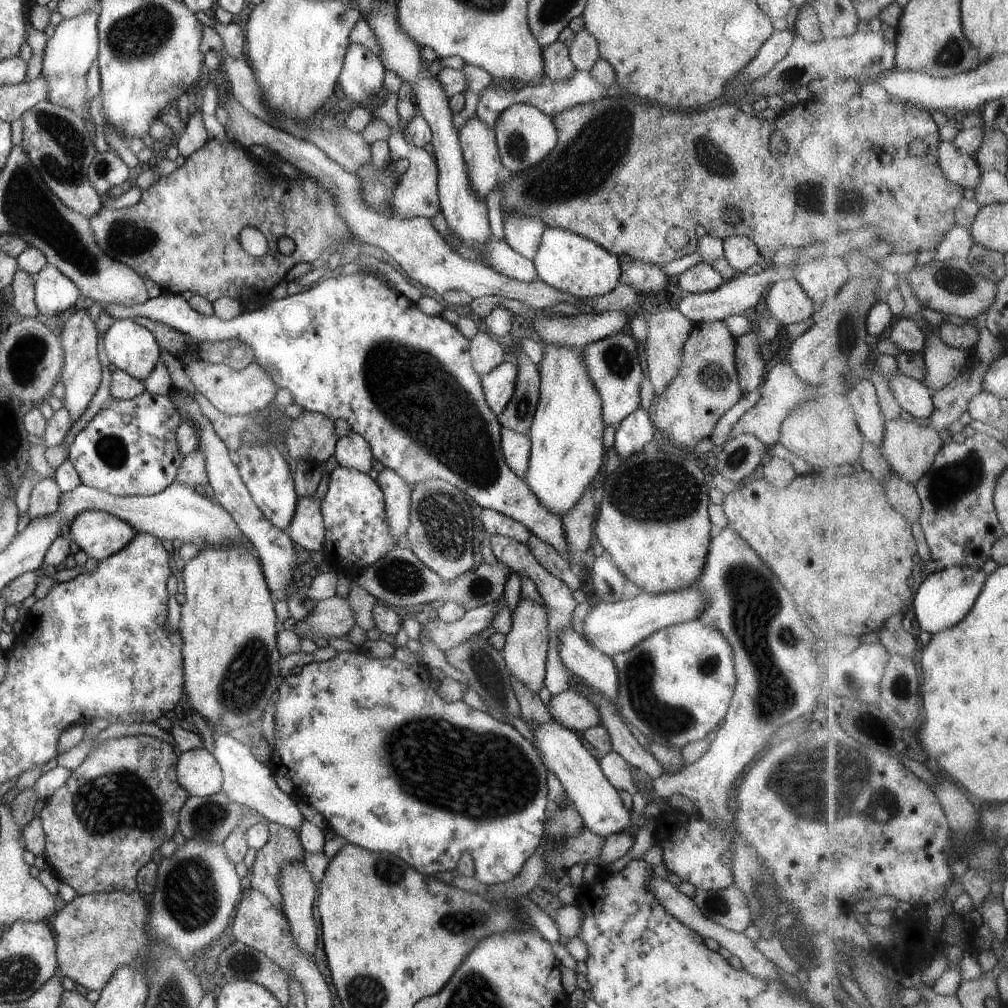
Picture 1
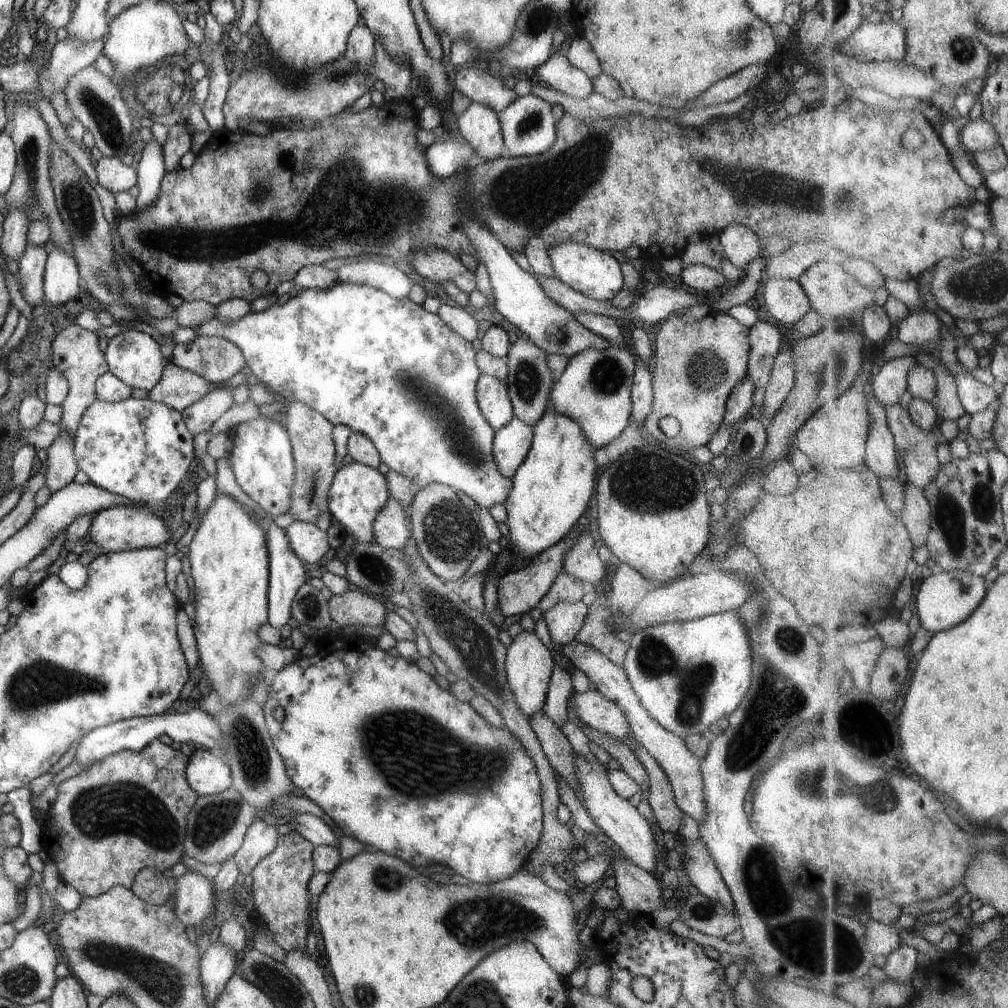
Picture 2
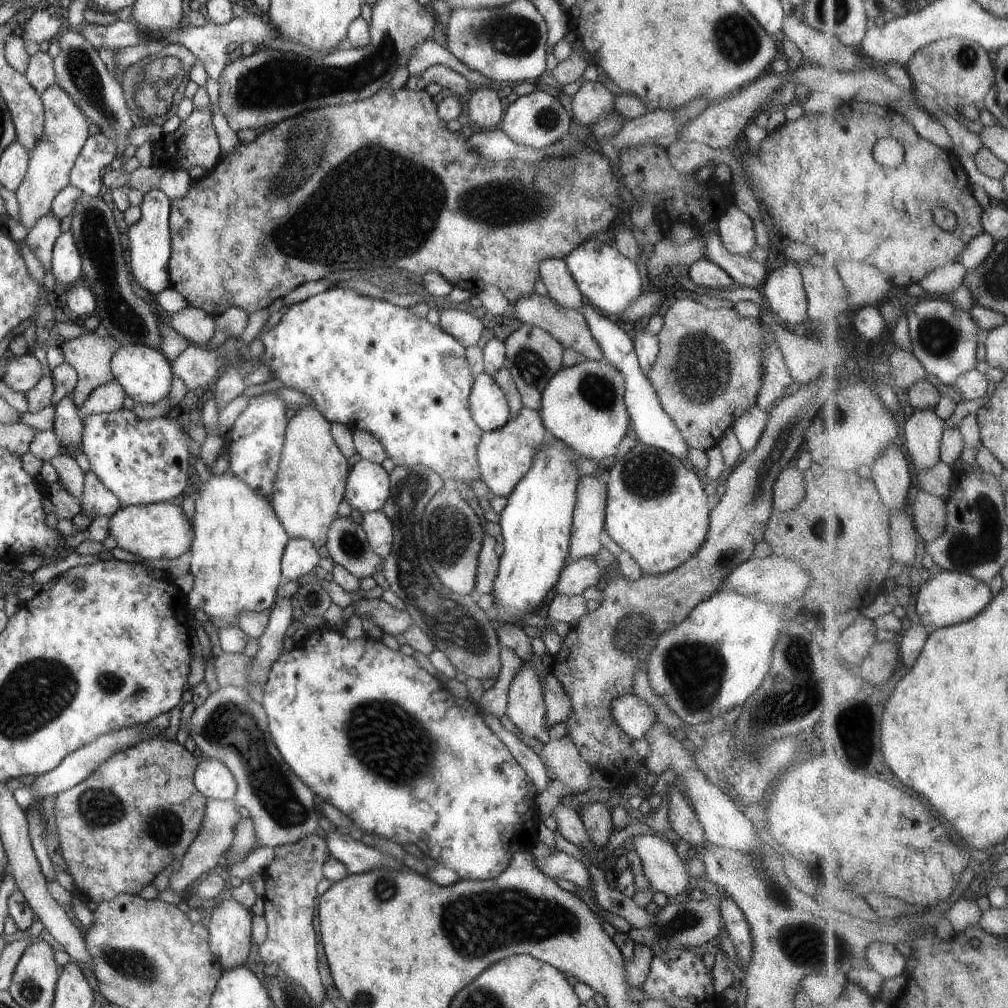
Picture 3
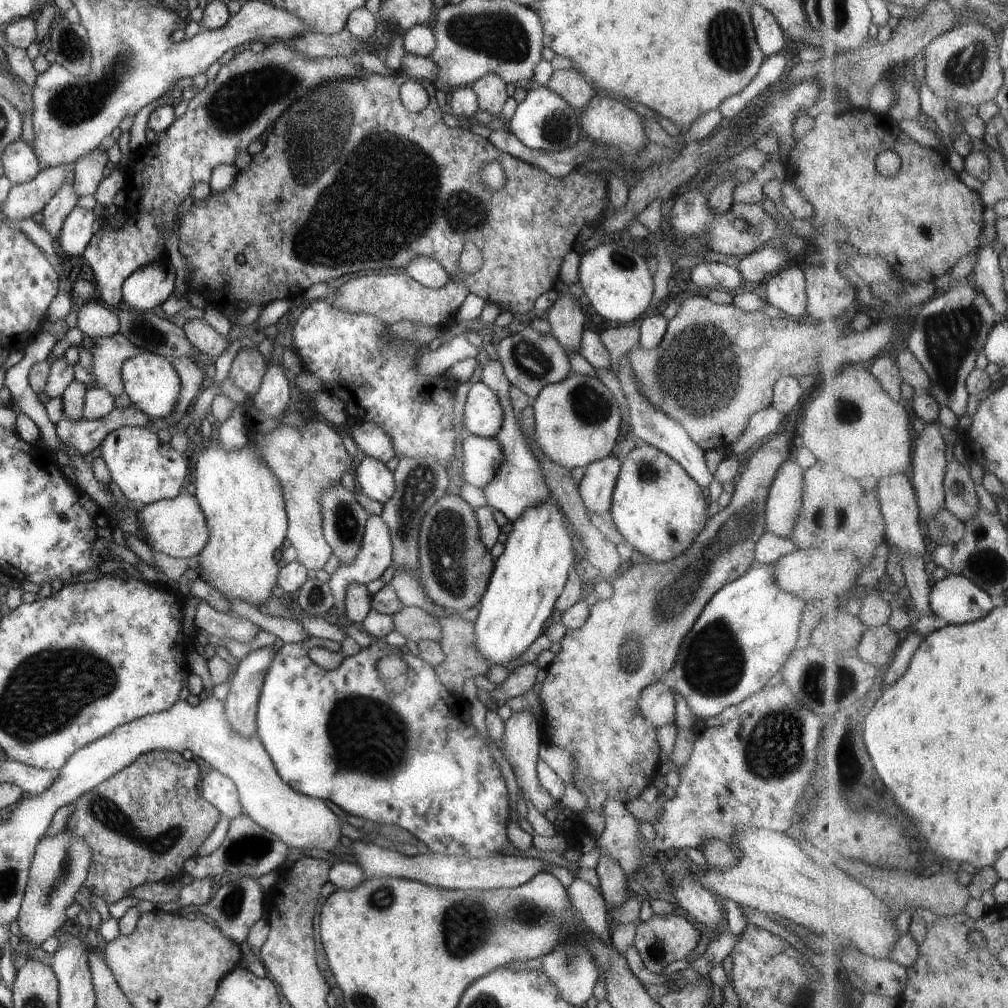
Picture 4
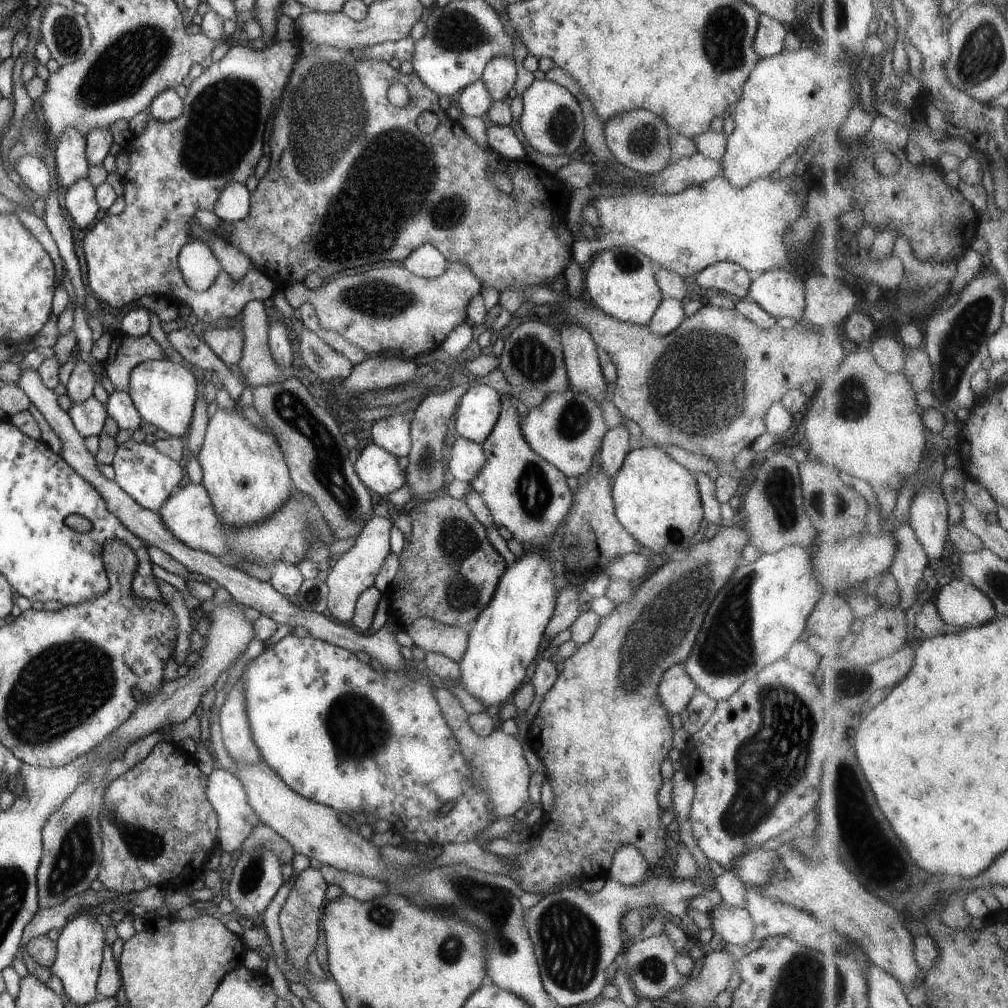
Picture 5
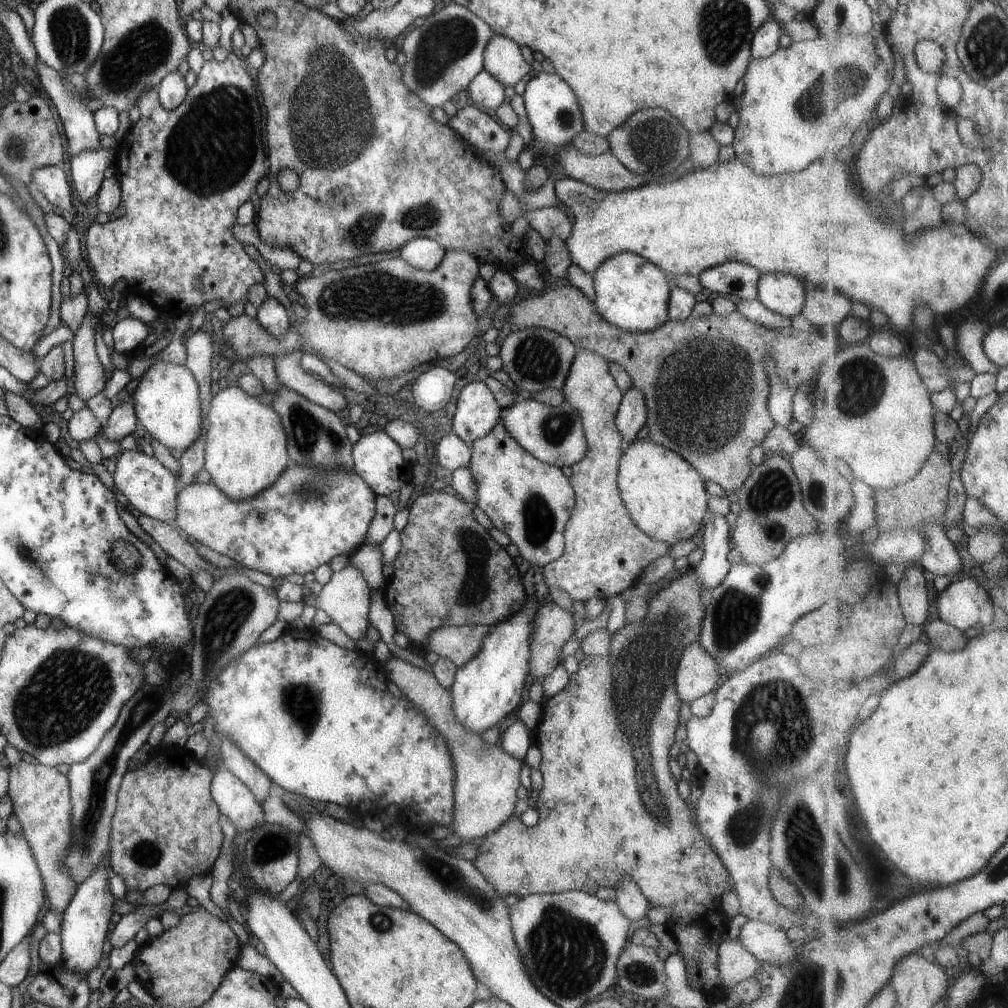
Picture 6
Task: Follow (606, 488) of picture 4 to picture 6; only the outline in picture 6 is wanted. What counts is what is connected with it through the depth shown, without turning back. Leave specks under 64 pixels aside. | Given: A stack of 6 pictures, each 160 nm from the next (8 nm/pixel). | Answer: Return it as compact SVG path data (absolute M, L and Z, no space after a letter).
M631 386L622 392L622 400L614 416L616 430L621 434L621 449L625 451L638 430L645 425L647 410L643 394Z

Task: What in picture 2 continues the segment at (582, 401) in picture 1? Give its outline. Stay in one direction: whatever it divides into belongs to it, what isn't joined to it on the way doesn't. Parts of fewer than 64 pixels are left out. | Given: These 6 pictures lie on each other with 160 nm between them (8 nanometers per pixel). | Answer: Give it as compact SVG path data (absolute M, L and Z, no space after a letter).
M548 404L541 418L532 427L533 434L529 450L524 461L513 473L512 485L503 504L506 510L504 524L510 536L507 548L518 567L529 562L548 546L555 544L576 525L575 521L583 514L593 494L595 468L597 468L593 459L595 450L587 442L576 420L556 413L556 410Z

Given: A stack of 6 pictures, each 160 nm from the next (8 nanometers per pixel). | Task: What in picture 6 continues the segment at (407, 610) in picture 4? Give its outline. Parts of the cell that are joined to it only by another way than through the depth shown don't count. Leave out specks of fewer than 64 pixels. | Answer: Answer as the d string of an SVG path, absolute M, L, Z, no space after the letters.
M460 625L438 628L429 634L427 651L451 660L455 667L466 665L475 658L481 640L487 638L490 628L484 625Z

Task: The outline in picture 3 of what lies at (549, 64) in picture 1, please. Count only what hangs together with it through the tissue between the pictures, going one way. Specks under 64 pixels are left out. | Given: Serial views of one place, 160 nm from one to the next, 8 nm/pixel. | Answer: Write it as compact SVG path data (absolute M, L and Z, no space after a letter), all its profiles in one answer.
M583 82L572 98L573 116L585 128L616 112L615 96L601 83Z

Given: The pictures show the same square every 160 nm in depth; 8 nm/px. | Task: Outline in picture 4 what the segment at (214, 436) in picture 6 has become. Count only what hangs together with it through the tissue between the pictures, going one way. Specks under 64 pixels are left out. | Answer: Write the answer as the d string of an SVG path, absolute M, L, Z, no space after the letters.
M218 442L215 446L211 446L211 443L207 443L205 449L201 450L197 462L195 462L195 490L193 496L198 502L199 508L202 510L202 514L205 517L206 529L208 532L207 542L205 546L198 552L198 577L206 584L219 591L224 597L229 599L239 599L240 601L247 601L253 606L261 605L271 597L271 588L276 585L278 570L280 569L279 554L283 549L283 540L286 536L286 512L284 509L284 500L280 489L280 484L274 474L271 474L269 467L263 462L257 452L255 446L247 443L243 448L239 450L226 451Z

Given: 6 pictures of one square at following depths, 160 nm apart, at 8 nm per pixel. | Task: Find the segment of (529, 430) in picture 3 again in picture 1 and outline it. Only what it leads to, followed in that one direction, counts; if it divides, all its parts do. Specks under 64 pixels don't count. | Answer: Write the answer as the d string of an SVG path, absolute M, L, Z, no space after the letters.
M500 428L500 449L505 464L520 478L524 478L529 462L529 439L525 434Z

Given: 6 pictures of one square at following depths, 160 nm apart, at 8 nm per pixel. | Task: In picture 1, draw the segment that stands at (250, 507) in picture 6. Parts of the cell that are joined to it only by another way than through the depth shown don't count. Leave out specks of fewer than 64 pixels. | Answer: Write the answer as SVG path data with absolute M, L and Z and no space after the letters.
M103 511L80 512L68 524L72 540L87 558L99 562L113 555L135 534L128 524Z

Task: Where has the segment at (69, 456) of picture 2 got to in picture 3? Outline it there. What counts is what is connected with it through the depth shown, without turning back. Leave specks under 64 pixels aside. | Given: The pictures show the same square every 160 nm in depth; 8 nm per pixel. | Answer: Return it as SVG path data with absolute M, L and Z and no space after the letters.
M71 394L63 396L54 405L54 422L53 432L59 440L59 444L63 444L65 452L63 455L76 458L80 454L79 442L81 441L81 432L83 432L83 416L77 406L71 400Z

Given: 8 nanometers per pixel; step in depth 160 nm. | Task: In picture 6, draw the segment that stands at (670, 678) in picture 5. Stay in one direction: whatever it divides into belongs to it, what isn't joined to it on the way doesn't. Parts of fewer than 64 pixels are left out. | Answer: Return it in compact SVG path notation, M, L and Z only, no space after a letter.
M689 642L675 670L675 692L682 702L692 702L715 690L722 681L719 664L701 649L699 642Z

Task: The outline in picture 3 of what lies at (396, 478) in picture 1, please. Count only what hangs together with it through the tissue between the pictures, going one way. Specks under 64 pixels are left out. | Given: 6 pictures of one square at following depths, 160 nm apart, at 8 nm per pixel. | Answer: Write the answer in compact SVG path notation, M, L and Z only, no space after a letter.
M381 511L367 512L362 515L360 526L365 534L369 550L384 560L390 552L393 541L391 520Z

